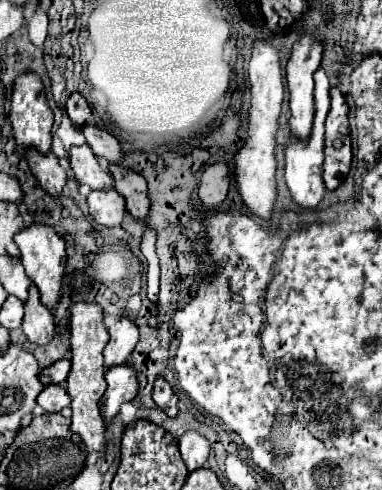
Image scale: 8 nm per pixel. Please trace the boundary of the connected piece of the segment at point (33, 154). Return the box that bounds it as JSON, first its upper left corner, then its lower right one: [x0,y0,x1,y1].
[23,148,67,196]

